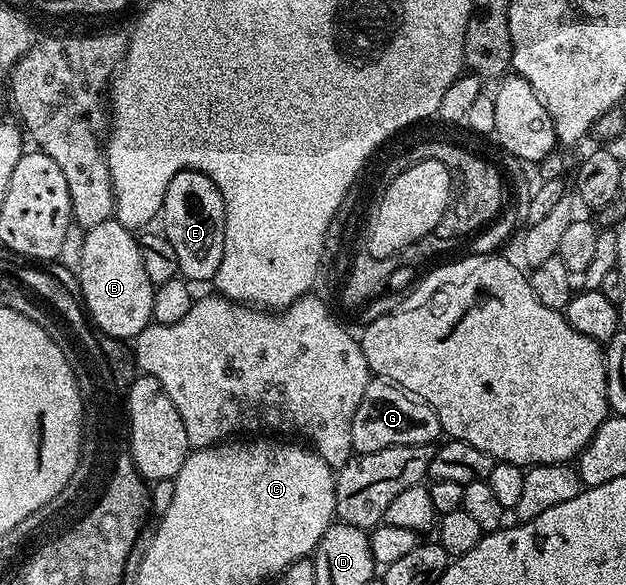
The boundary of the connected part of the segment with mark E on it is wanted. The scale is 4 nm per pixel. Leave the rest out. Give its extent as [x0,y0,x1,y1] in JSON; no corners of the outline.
[159,169,225,283]

